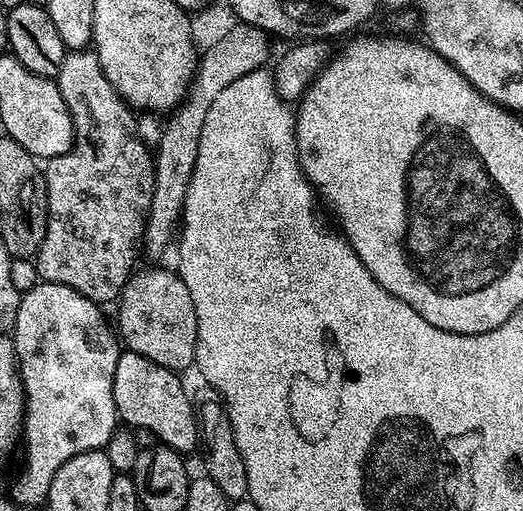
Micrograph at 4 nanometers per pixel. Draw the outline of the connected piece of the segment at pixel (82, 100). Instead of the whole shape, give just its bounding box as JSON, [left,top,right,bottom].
[36,51,154,303]

